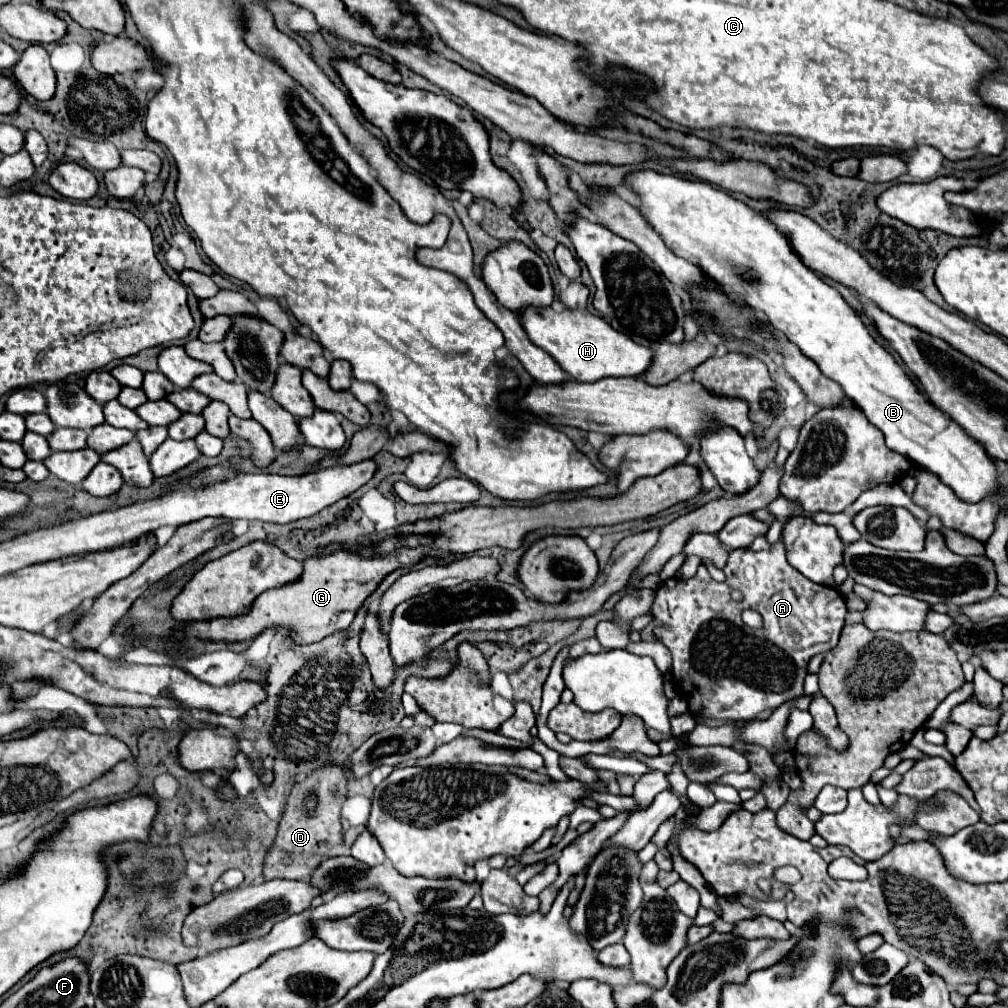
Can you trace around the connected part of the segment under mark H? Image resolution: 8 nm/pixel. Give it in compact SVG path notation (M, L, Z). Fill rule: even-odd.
M528 309L520 315L520 321L530 337L530 341L552 355L560 367L572 375L574 381L594 383L604 377L638 377L648 371L654 359L654 349L634 343L624 333L612 329L612 325L592 313L562 309Z

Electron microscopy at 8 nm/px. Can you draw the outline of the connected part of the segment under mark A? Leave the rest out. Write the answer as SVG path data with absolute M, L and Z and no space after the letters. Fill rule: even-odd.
M758 537L752 545L748 545L746 549L736 549L732 551L730 555L730 561L724 569L726 573L726 581L724 583L716 583L710 573L706 571L704 565L698 567L698 573L692 577L692 579L668 579L664 581L656 591L654 591L654 601L650 605L650 613L652 613L652 619L654 621L660 621L660 623L666 623L668 627L654 627L654 635L658 637L658 641L662 641L670 653L672 653L672 659L674 659L674 665L672 665L672 675L676 679L676 685L680 689L682 695L686 695L688 699L688 705L690 705L690 711L694 711L696 715L704 715L704 717L712 717L712 719L754 719L760 711L766 711L766 709L774 709L774 707L780 707L782 703L790 701L790 699L796 699L796 697L802 697L802 683L804 683L804 677L808 673L808 661L816 655L816 653L824 653L824 651L830 651L834 649L834 645L838 643L840 639L840 631L844 627L844 621L846 621L846 601L844 597L832 589L832 587L824 587L824 585L818 585L818 583L812 583L810 579L802 577L796 569L790 569L788 561L786 561L786 549L782 545L782 541L774 543L774 545L768 545L768 541L764 537ZM734 589L740 589L744 599L742 603L736 603L732 601L730 593ZM744 609L754 609L762 615L762 627L760 629L750 629L744 625L742 621L742 611Z

